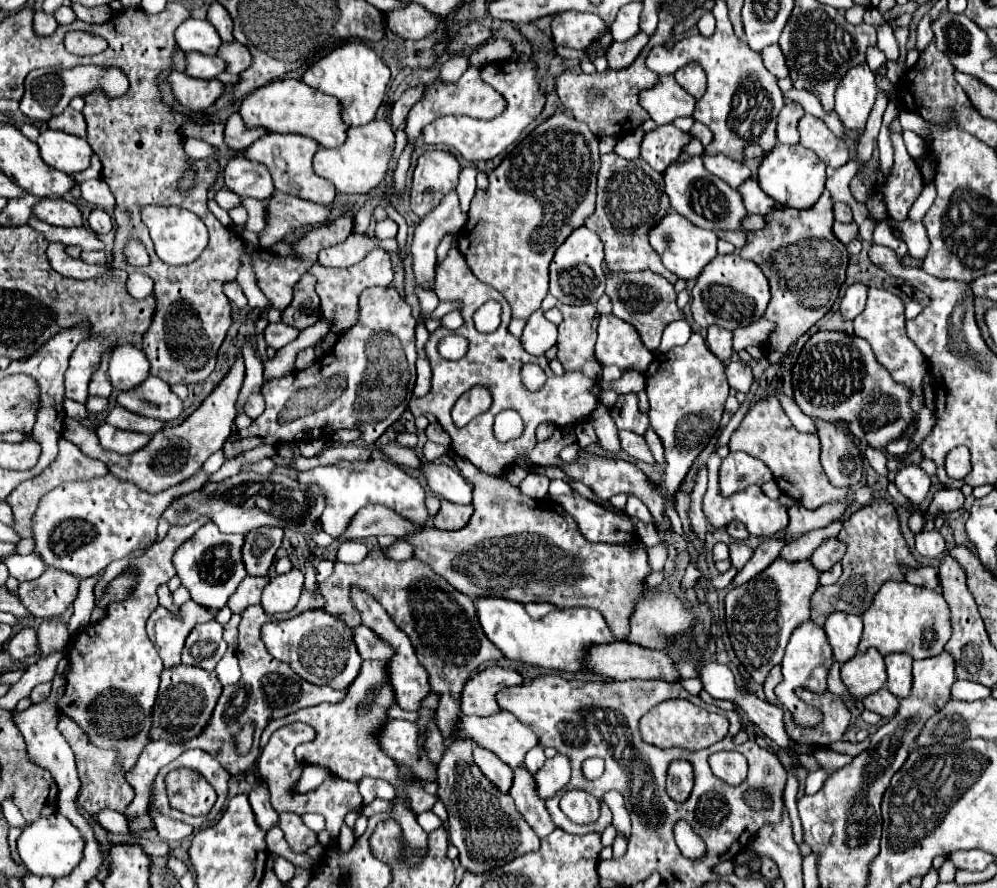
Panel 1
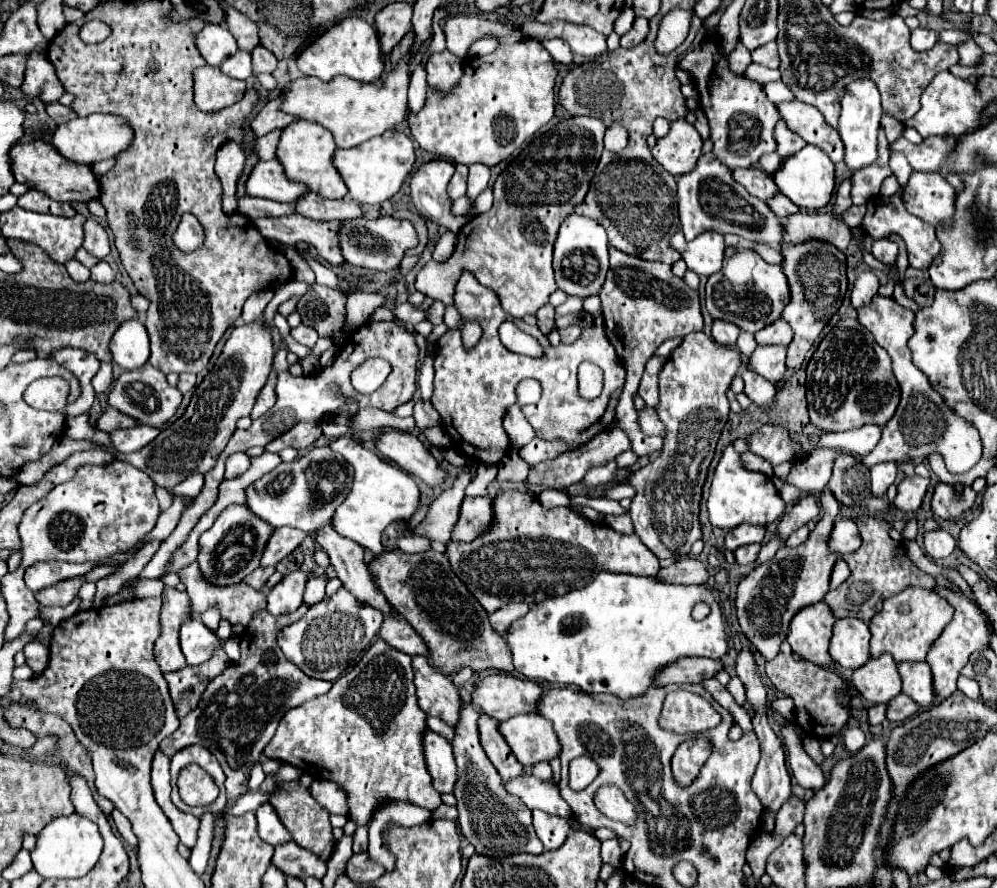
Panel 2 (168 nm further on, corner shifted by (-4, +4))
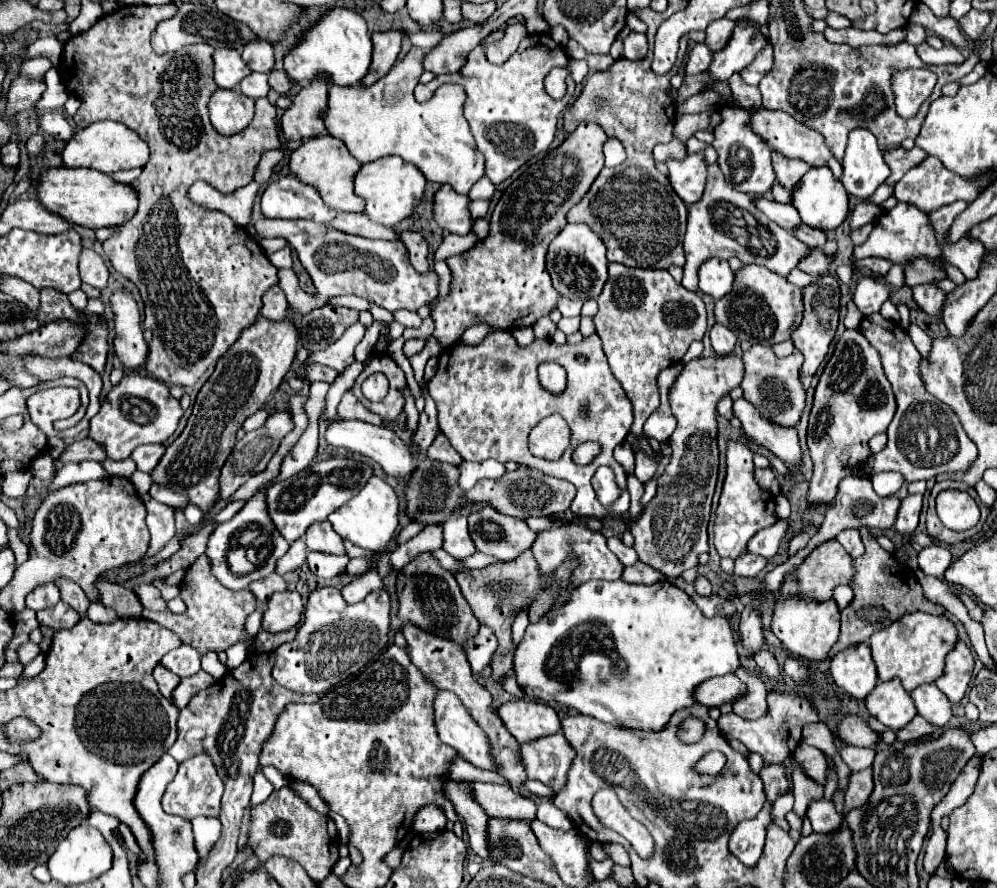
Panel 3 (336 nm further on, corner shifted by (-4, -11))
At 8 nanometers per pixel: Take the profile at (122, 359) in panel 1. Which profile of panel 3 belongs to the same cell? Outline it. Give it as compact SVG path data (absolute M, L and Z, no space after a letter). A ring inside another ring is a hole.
M119 288L111 296L111 310L115 322L115 354L129 370L139 370L145 364L147 342L141 332L139 306L127 288Z

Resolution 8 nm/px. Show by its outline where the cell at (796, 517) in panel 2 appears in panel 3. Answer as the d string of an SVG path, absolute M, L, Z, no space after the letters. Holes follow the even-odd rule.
M845 330L821 374L809 416L807 446L813 460L813 478L807 492L809 504L835 500L837 484L845 476L861 474L861 464L871 456L871 436L887 432L895 408L895 396L883 376L879 354L859 330Z

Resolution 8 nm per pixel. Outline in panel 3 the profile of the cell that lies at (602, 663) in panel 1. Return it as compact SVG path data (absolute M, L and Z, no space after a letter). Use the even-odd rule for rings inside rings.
M717 676L703 682L695 690L695 700L707 708L719 708L723 704L733 704L747 694L747 686L735 676Z

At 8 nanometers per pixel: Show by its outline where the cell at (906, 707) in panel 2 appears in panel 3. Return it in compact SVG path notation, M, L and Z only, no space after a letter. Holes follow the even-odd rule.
M915 716L915 720L911 720L911 724L907 724L907 728L897 732L899 742L917 742L925 736L931 736L935 732L935 728L923 718L923 716Z

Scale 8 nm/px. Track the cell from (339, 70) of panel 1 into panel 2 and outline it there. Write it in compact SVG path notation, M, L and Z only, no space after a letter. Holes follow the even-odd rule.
M349 17L333 25L325 35L321 35L315 43L311 43L297 57L297 67L303 75L315 75L321 81L331 81L337 75L345 75L355 81L373 83L381 79L381 75L385 73L385 59L381 53L377 31L363 19Z

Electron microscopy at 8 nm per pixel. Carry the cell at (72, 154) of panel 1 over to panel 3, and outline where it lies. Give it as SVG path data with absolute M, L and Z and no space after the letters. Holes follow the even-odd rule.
M101 120L75 132L61 156L67 168L93 168L103 174L115 174L119 170L143 168L149 162L149 146L141 140L137 132L133 132L125 124Z

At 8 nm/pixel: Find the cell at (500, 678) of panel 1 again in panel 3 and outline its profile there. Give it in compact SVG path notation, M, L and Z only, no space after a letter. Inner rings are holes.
M511 700L503 704L497 712L505 722L507 730L515 736L519 744L525 744L543 736L551 736L561 728L561 720L557 712L551 706L541 702Z

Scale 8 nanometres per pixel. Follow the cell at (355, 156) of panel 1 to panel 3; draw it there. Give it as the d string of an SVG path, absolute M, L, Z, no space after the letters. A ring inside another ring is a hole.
M385 156L375 162L365 164L359 170L355 178L355 192L365 200L365 214L373 222L383 224L383 226L395 226L413 214L415 206L423 198L425 182L427 180L423 172L415 164L409 164L399 156Z

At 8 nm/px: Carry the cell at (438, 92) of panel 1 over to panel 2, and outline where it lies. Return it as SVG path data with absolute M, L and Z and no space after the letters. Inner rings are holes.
M443 51L435 53L427 61L427 85L443 95L451 93L459 79L463 77L463 59L457 55Z

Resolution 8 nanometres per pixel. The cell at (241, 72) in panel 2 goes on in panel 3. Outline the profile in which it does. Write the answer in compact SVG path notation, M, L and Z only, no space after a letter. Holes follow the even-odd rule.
M253 72L251 76L247 76L247 80L243 80L243 84L239 84L239 90L249 96L249 98L265 98L271 90L269 82L267 82L267 74L259 74Z

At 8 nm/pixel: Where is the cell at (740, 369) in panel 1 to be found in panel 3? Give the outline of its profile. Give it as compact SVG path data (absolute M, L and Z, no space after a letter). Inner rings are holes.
M743 398L733 400L733 416L741 422L745 434L757 444L771 450L787 466L801 466L803 452L795 428L775 428L775 424L759 420L759 412L755 412L755 408L751 408L751 404L747 404Z

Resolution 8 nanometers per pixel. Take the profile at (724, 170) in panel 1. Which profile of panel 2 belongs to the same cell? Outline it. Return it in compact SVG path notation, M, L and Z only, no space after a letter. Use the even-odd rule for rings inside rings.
M739 167L739 169L731 169L731 173L733 173L733 179L737 183L741 183L751 195L755 195L763 201L777 193L775 183L771 181L771 177L767 173L763 173L761 169L757 169L757 167L749 167L749 169Z

